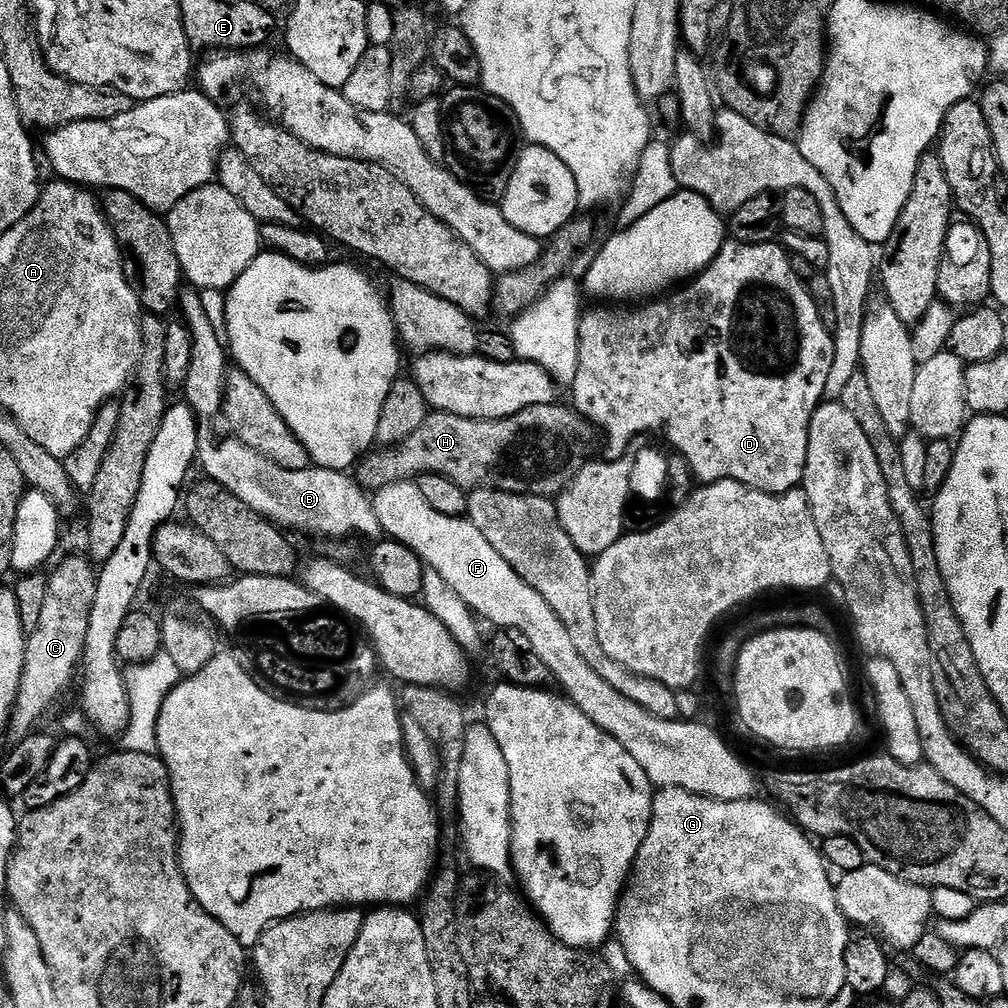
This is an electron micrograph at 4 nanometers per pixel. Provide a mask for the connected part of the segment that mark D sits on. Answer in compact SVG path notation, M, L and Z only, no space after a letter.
M726 242L699 276L663 298L653 299L643 306L592 307L596 308L590 309L589 312L587 309L580 318L578 374L570 386L573 400L571 403L579 415L602 433L603 439L604 436L608 439L608 445L603 452L607 459L621 459L627 453L624 451L631 446L635 436L653 432L656 436L665 436L668 439L669 446L673 448L671 451L685 460L689 473L693 477L696 475L701 485L717 484L719 480L737 480L739 484L746 485L754 492L765 492L775 496L803 485L808 453L808 427L812 415L825 399L826 378L830 374L830 365L834 362L834 342L833 335L827 332L823 324L819 308L805 281L800 280L795 273L789 253L779 243Z

